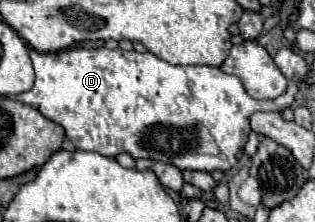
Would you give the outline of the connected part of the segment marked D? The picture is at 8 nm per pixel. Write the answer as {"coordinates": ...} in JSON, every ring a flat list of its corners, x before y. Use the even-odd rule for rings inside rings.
{"coordinates":[[74,48,60,52,30,50,36,72,36,82,30,92,22,92,16,100,34,106,48,120,60,124,66,136,78,150,92,150,114,158,122,152,134,160,152,158,176,166,178,170,232,170,244,154,244,144,250,134,250,116,258,110,284,112,292,106,298,83,290,82,288,90,274,100,254,100,246,94,240,78,224,74,214,66,172,66,158,56,146,52,126,52,122,48]]}

